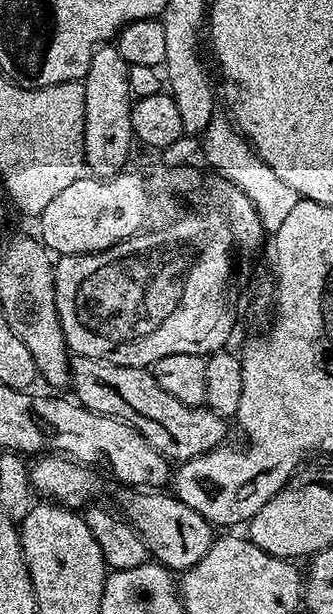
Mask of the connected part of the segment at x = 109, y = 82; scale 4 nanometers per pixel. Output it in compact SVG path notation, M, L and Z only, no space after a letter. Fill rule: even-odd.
M104 44L89 60L89 72L81 80L85 88L85 148L86 169L96 178L109 179L124 173L127 157L133 147L131 108L133 95L129 88L131 67L121 56L118 45Z

